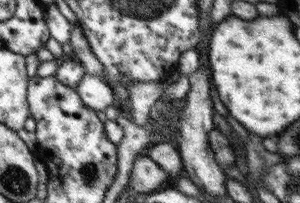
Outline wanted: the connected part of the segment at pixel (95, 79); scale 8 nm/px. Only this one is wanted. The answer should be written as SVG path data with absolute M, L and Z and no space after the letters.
M84 74L82 81L74 88L82 102L94 111L104 111L115 105L115 92L112 86L104 83L98 76Z

